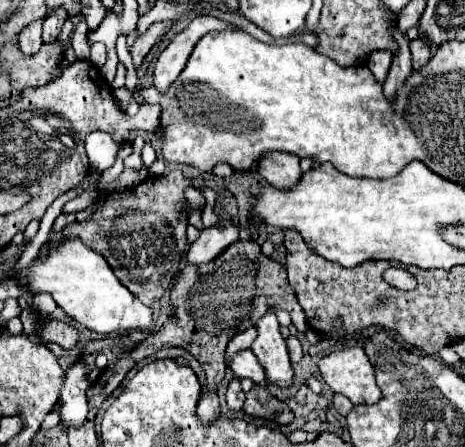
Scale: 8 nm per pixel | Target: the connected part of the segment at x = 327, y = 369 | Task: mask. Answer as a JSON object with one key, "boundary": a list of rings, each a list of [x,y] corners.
{"boundary":[[[344,348],[332,352],[318,362],[324,382],[354,404],[376,404],[382,392],[374,378],[374,368],[364,348]]]}

